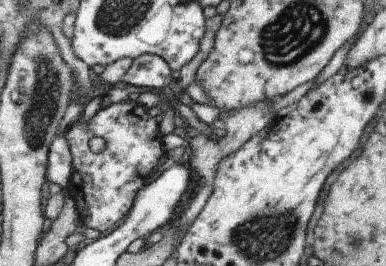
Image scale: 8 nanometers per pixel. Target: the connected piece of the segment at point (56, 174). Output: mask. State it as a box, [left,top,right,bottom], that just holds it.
[47,133,73,190]

